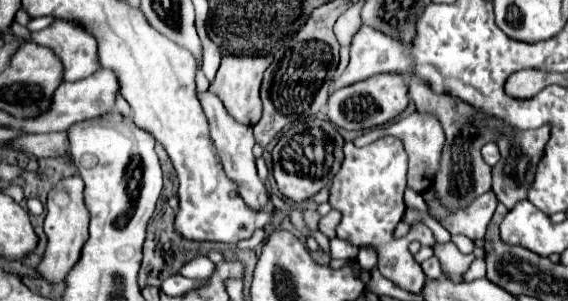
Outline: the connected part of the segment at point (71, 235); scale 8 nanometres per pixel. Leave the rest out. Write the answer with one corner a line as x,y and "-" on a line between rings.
69,176
63,178
51,192
47,198
47,218
43,224
43,230
49,238
45,256
39,264
39,272
41,276
49,282
49,284
57,284
57,282
65,282
65,276
69,272
69,268
73,268
73,264
77,264
79,256
81,256
81,248
87,240
87,226
89,226
89,212
85,208
83,202
83,180
79,176

